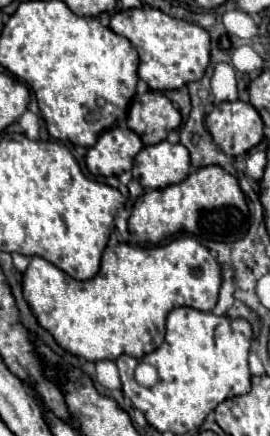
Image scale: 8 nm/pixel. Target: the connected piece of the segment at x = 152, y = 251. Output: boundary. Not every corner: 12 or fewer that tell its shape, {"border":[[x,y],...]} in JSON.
{"border":[[192,236],[117,244],[91,280],[31,258],[23,296],[85,360],[143,358],[221,266]]}

